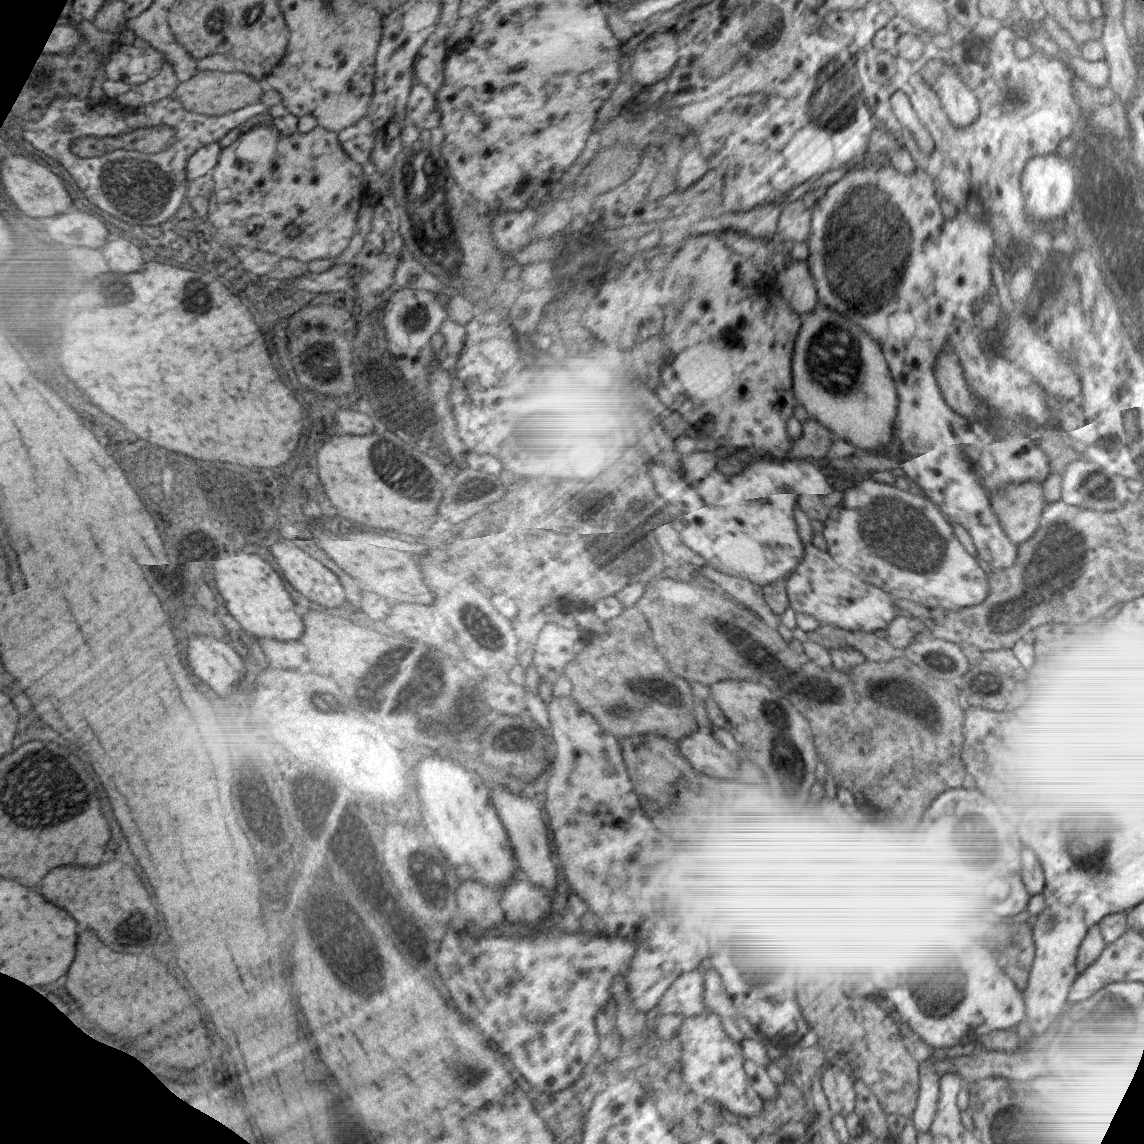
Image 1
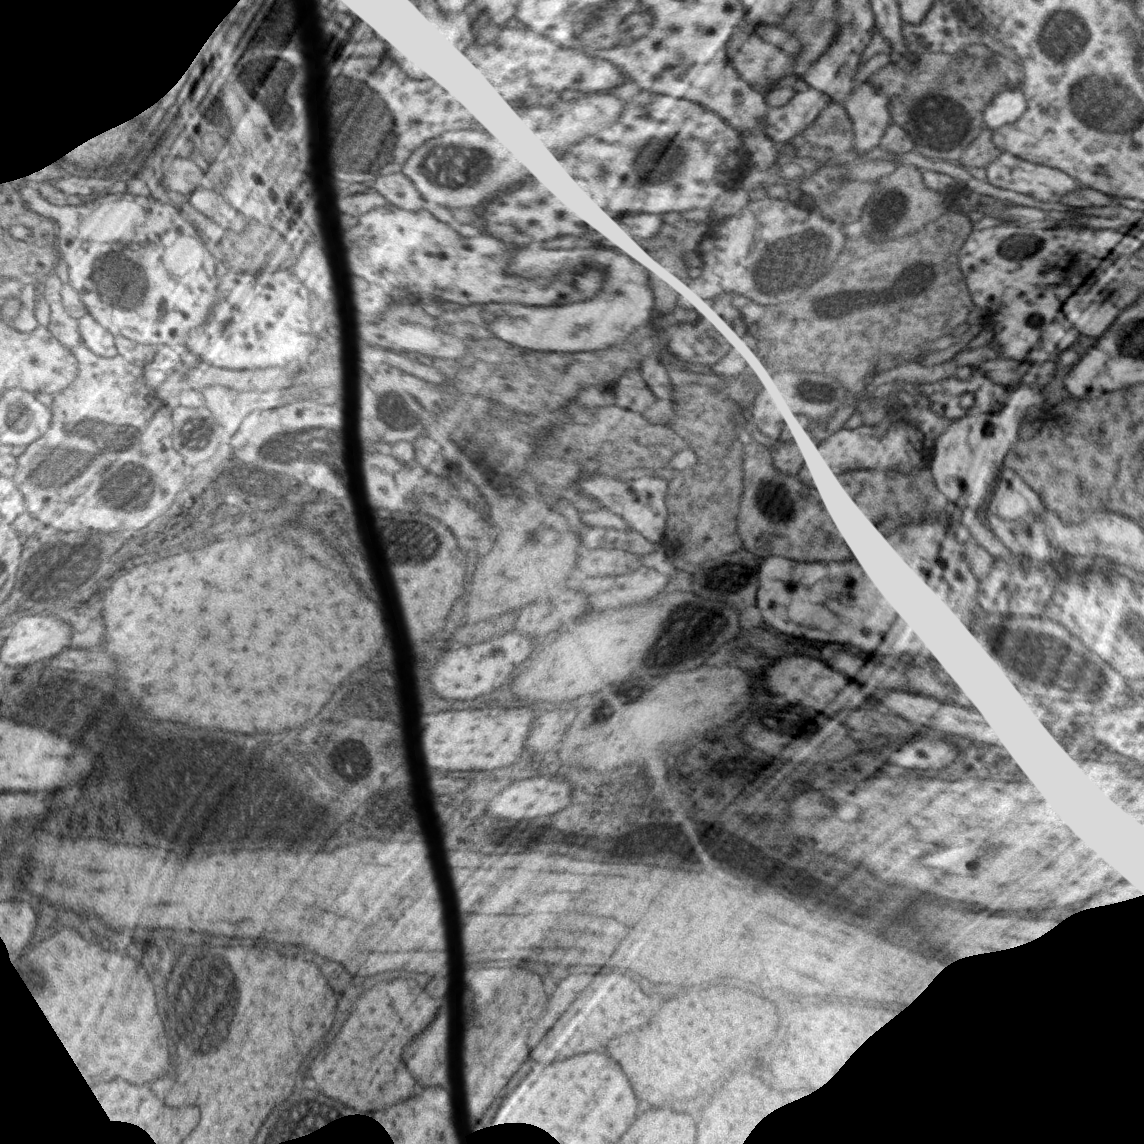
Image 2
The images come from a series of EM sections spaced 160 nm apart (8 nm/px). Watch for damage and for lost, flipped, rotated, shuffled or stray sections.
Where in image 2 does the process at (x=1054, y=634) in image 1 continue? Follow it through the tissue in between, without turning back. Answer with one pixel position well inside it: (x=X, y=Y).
(x=939, y=97)

